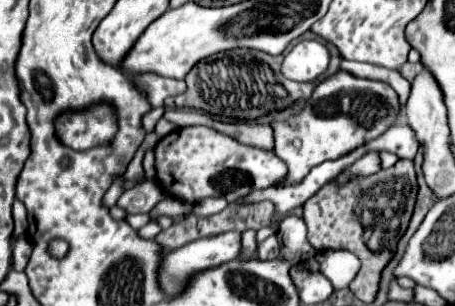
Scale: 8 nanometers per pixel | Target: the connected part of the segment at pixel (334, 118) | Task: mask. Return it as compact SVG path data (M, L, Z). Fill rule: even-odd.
M339 71L333 77L325 79L323 83L319 83L313 91L313 97L305 103L303 113L299 113L297 117L283 121L283 123L273 123L273 131L275 131L275 155L287 165L287 177L281 183L283 185L295 185L299 181L303 181L303 177L319 163L327 161L327 159L339 159L351 151L355 151L357 147L367 145L367 141L377 139L379 135L383 135L389 127L393 127L393 123L397 121L397 113L401 113L401 101L399 95L395 93L395 89L383 81L371 81L371 79L361 79L355 77L349 71Z

